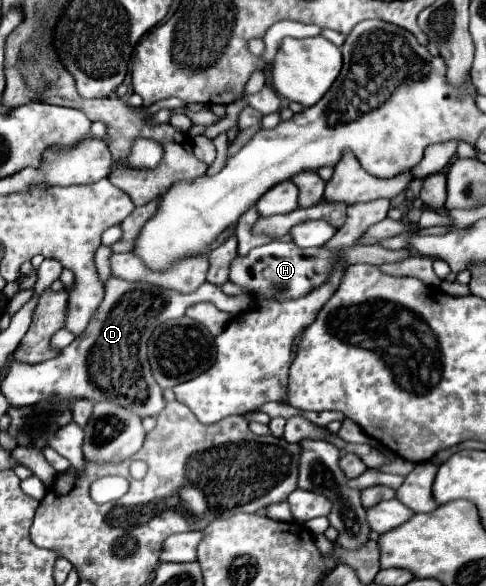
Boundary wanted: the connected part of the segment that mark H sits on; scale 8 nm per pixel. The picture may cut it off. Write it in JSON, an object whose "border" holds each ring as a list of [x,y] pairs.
{"border":[[[269,242],[265,246],[253,248],[245,258],[235,258],[231,264],[229,280],[245,286],[251,294],[261,294],[265,298],[285,300],[305,296],[315,286],[323,284],[333,266],[333,256],[325,248],[299,248],[293,242]]]}

